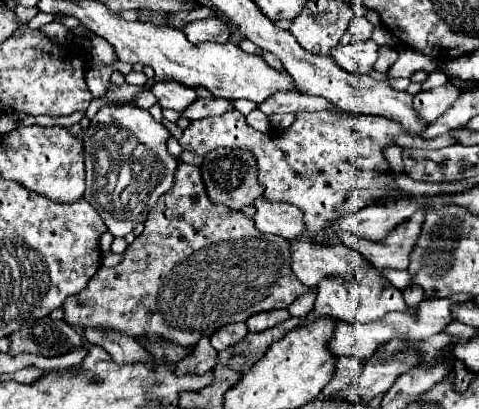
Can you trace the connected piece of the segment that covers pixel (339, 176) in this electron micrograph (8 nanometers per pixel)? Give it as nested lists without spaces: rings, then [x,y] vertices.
[[[229,110],[217,118],[203,118],[191,122],[183,136],[179,138],[179,144],[187,152],[195,152],[199,156],[209,154],[215,148],[241,148],[253,154],[257,162],[257,180],[265,188],[263,196],[269,202],[289,202],[303,210],[305,226],[311,234],[317,234],[325,224],[335,220],[337,216],[343,216],[345,212],[353,212],[357,208],[363,208],[371,202],[371,198],[383,196],[389,188],[393,190],[395,180],[393,172],[383,168],[387,166],[385,148],[395,144],[395,138],[403,134],[405,128],[397,124],[395,120],[389,120],[385,116],[371,116],[371,114],[347,114],[347,112],[333,112],[333,110],[321,110],[321,112],[301,112],[297,114],[297,120],[281,130],[269,132],[257,132],[251,128],[245,120],[245,116],[239,110]]]

